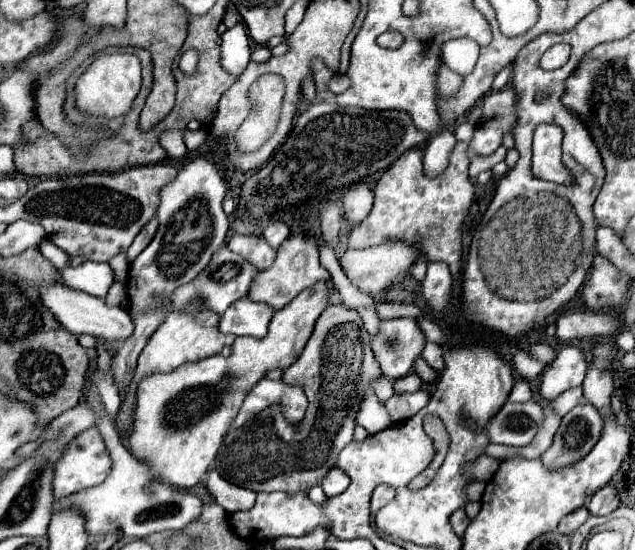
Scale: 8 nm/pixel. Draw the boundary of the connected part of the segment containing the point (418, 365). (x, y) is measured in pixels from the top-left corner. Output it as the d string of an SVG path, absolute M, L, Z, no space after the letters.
M419 355L417 359L415 359L415 363L413 363L413 371L425 381L425 383L429 383L429 381L433 381L435 377L437 377L437 373L435 373L435 369L431 369L425 361L423 361L423 357Z

